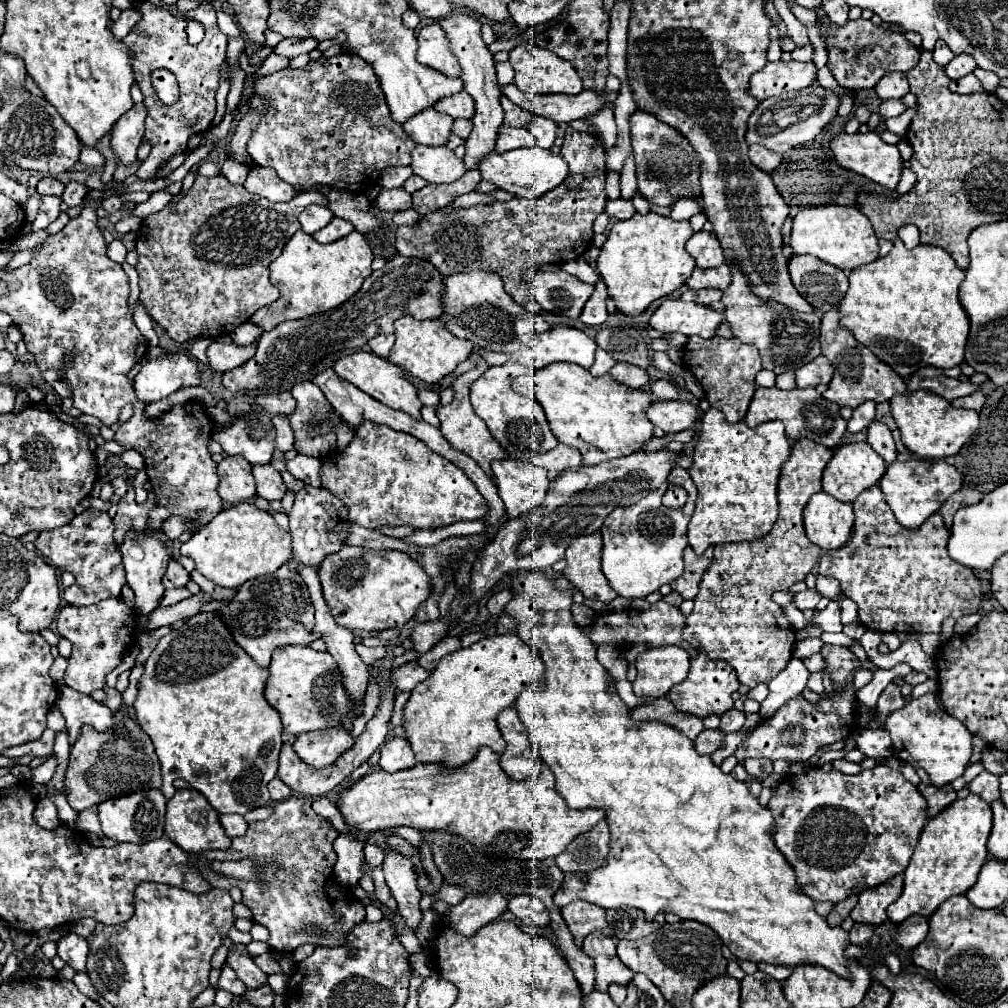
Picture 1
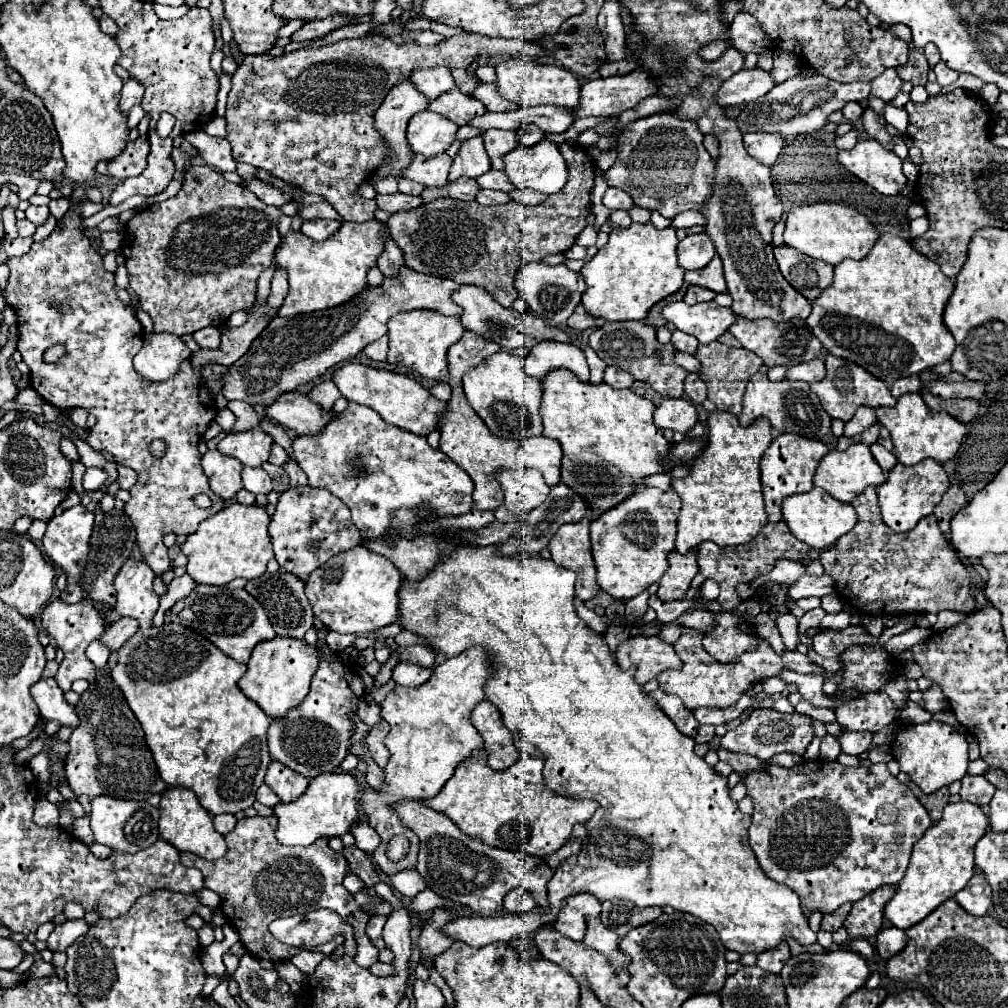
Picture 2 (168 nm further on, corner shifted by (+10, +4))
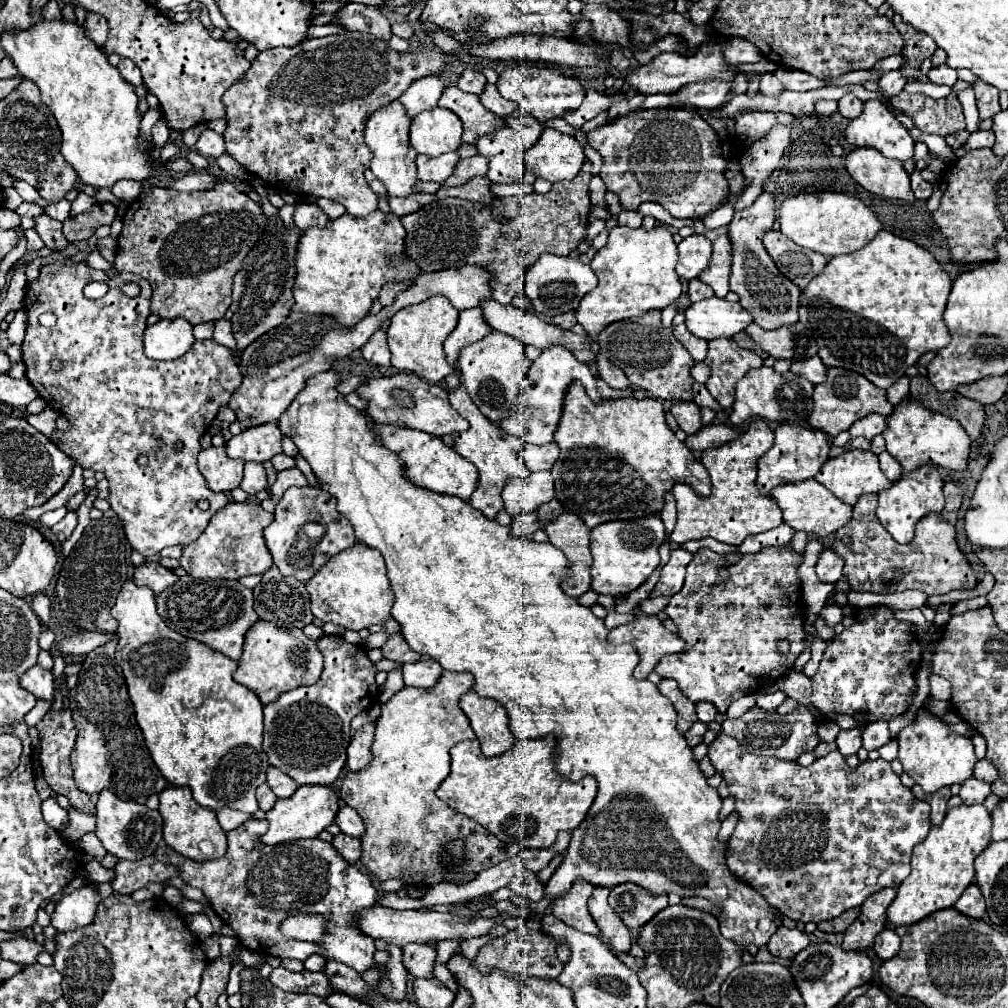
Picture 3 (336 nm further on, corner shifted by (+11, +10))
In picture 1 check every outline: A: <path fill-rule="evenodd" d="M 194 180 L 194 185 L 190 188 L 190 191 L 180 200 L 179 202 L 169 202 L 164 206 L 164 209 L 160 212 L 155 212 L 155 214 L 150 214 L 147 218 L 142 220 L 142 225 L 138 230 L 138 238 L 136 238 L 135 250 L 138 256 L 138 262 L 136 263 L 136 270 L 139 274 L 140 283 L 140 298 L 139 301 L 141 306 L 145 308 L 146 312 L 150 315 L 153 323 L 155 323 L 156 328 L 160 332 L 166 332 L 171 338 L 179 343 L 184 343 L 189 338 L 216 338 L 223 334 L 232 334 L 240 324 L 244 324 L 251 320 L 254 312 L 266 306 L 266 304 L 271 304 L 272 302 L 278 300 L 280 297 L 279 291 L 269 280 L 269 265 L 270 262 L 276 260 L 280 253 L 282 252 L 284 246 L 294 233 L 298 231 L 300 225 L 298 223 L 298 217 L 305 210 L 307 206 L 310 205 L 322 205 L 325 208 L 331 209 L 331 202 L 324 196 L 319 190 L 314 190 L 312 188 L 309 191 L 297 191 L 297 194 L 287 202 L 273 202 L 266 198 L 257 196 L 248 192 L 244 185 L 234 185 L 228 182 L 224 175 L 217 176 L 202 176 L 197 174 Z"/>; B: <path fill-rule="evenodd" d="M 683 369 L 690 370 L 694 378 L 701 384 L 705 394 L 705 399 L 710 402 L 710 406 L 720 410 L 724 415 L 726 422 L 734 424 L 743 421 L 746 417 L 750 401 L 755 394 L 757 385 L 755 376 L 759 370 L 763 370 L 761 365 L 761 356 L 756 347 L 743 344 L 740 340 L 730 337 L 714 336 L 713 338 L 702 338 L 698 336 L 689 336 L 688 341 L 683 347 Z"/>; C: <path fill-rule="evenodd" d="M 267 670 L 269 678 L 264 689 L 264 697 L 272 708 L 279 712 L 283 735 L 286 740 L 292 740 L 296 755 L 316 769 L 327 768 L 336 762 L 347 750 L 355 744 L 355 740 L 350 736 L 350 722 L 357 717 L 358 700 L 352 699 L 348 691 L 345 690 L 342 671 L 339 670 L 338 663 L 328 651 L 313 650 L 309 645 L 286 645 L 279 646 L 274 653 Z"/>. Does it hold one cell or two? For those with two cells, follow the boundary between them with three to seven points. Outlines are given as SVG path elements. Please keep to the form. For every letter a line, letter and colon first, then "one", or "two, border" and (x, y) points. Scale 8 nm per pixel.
A: one
B: one
C: two, border (347, 728), (335, 726), (305, 731), (299, 733), (292, 740)

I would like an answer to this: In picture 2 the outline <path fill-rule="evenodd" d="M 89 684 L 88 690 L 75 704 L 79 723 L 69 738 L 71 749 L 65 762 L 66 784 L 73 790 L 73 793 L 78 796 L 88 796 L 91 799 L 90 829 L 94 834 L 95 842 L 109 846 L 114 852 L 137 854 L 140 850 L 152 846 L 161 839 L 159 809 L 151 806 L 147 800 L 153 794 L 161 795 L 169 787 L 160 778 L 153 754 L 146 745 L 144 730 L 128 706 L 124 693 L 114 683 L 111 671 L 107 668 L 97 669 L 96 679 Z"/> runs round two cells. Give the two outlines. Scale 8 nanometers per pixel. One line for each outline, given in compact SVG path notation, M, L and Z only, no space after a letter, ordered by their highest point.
M107 668L97 669L96 679L89 684L88 690L75 704L79 723L69 738L71 749L65 762L66 784L73 793L78 796L88 796L90 799L105 795L121 800L147 801L153 794L164 793L169 787L160 778L153 754L146 745L144 730L128 706L124 693L114 683L111 671Z
M100 795L91 799L90 805L92 805L89 817L90 829L94 834L95 842L109 846L114 852L137 854L161 839L159 809L154 808L147 801L121 800Z

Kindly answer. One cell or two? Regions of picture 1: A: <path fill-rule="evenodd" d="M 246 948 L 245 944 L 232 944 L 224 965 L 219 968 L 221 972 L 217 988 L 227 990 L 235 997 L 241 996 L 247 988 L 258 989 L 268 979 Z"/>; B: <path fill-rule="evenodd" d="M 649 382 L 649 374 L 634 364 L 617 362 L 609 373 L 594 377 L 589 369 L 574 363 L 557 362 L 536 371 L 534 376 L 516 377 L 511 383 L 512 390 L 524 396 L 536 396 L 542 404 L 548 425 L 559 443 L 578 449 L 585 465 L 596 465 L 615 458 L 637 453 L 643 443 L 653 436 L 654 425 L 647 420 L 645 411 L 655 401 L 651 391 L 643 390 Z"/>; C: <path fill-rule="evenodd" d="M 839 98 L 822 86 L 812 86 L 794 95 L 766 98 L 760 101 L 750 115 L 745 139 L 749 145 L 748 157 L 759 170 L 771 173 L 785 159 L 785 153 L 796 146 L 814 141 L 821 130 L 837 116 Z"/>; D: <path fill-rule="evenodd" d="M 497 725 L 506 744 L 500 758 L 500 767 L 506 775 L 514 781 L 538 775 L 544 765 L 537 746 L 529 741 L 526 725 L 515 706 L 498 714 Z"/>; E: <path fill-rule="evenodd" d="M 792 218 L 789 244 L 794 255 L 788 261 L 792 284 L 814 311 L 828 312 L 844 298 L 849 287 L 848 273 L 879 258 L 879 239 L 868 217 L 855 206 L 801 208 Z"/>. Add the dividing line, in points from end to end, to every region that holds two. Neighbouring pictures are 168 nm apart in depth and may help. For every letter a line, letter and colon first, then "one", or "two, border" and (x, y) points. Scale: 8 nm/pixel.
A: two, border (224, 963), (236, 975), (247, 987)
B: two, border (609, 373), (612, 378), (625, 385), (642, 388)
C: two, border (749, 145), (760, 143), (774, 152), (784, 155)
D: one
E: two, border (794, 255), (813, 255), (835, 265), (847, 274)

